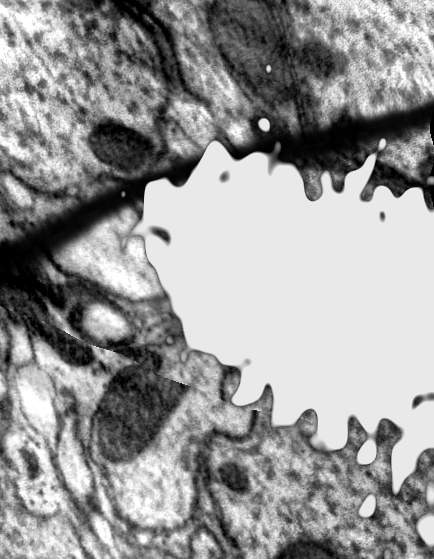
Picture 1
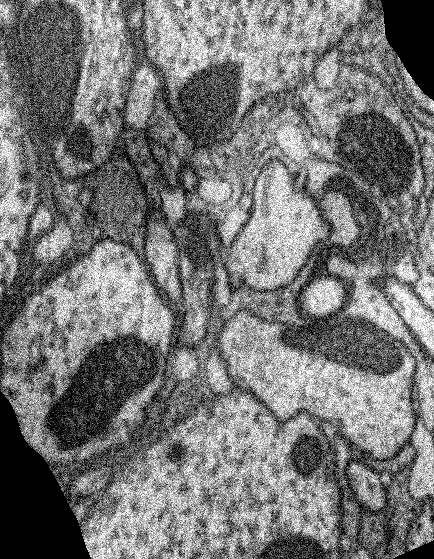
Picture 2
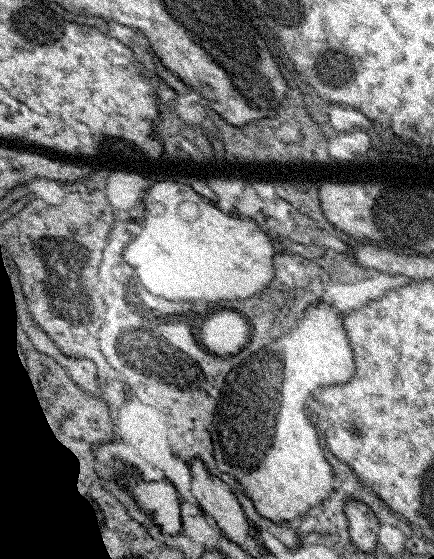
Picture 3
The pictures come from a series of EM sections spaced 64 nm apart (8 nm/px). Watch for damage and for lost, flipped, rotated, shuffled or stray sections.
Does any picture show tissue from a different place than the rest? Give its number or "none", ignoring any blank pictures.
none

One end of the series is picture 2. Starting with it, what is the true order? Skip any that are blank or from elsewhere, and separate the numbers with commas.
2, 1, 3

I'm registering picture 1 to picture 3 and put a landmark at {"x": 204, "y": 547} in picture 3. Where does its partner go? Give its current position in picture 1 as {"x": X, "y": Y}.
{"x": 52, "y": 526}

